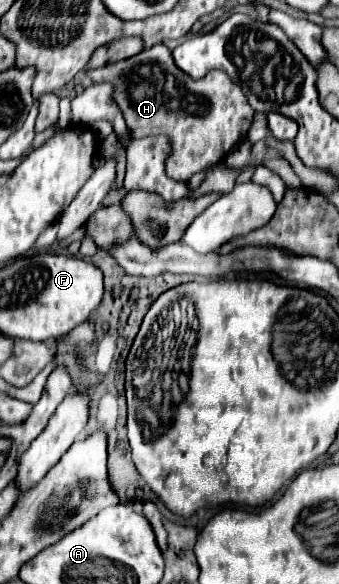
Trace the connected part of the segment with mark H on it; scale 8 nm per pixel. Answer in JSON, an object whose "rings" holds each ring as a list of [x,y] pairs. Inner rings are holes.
{"rings":[[[162,43],[132,59],[90,71],[88,77],[114,85],[114,99],[134,137],[168,135],[172,139],[174,151],[168,157],[166,171],[176,181],[188,181],[194,173],[206,171],[214,163],[226,159],[232,147],[246,139],[248,119],[254,115],[244,93],[228,75],[210,71],[204,79],[194,81],[172,63],[172,53]]]}

